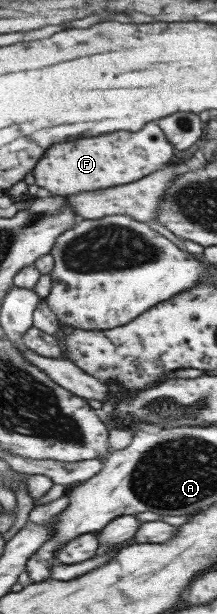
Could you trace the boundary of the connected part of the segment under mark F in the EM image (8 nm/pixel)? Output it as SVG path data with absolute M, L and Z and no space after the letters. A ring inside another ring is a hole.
M149 123L137 133L109 133L69 141L69 145L51 145L35 165L33 173L35 183L39 187L47 187L53 195L73 195L139 181L141 177L169 165L171 157L173 146L155 123Z

